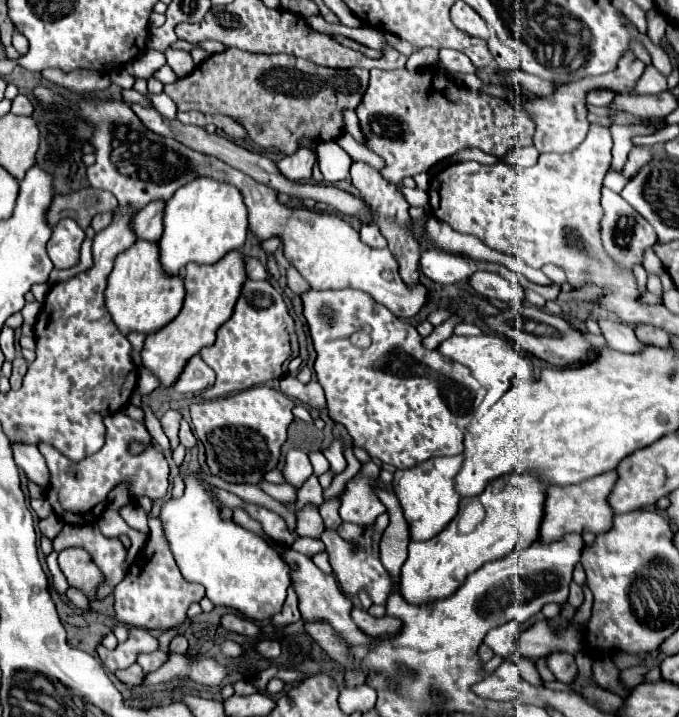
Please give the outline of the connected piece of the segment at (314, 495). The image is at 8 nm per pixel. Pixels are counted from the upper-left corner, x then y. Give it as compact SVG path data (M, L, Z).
M310 475L304 485L298 489L296 493L296 503L294 503L294 509L302 509L306 503L314 503L316 507L320 507L320 503L324 501L322 497L322 487L318 483L318 477L316 475Z

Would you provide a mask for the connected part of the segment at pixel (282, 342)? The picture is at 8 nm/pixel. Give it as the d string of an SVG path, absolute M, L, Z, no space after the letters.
M248 279L242 285L234 315L218 329L216 343L200 351L200 357L216 373L216 383L204 391L206 399L224 397L286 375L288 363L298 357L298 341L282 295L268 281Z

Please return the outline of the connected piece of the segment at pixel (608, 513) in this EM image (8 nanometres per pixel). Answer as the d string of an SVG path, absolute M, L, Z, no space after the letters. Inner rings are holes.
M616 471L602 473L600 477L592 477L592 481L582 481L580 485L558 487L552 485L546 491L546 505L544 505L544 519L540 523L540 537L538 541L558 541L566 533L604 533L612 527L614 513L606 501L612 485L616 481Z

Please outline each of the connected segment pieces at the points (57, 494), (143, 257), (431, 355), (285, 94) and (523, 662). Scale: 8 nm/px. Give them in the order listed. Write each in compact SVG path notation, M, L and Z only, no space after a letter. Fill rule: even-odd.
M118 411L114 415L108 415L104 419L104 425L106 425L104 447L80 463L66 459L50 445L40 445L40 451L46 457L46 465L48 465L50 477L52 477L52 481L50 481L52 485L46 491L46 497L58 515L66 515L66 517L62 517L66 523L78 525L78 523L94 521L102 513L102 509L106 509L108 493L116 485L126 483L126 481L130 483L129 496L137 498L131 499L136 502L143 496L148 497L151 501L162 499L168 491L168 475L170 475L168 463L166 463L164 455L154 447L152 437L148 435L144 423ZM134 441L138 441L146 447L140 455L130 453L130 443L134 443Z
M136 241L128 251L116 257L114 269L108 277L108 287L104 291L106 309L120 329L120 333L156 333L164 325L168 325L182 309L184 301L184 285L182 277L164 277L160 261L158 261L158 243Z
M308 289L300 299L316 351L314 371L318 383L326 391L328 415L332 421L340 421L348 429L356 447L396 469L410 469L432 457L462 453L464 431L486 395L486 389L472 377L468 367L450 361L438 351L428 351L414 325L396 319L384 305L376 303L364 291ZM364 325L372 327L372 345L368 349L358 349L350 343L350 335Z
M226 49L220 55L210 55L202 61L188 77L182 77L170 85L164 85L164 93L174 99L178 111L202 111L220 113L234 117L244 123L252 141L260 147L276 147L278 151L292 155L300 149L300 139L310 139L314 143L334 141L342 135L342 109L354 109L368 87L366 69L330 69L314 65L306 59L294 55L256 55L240 49Z
M512 655L510 659L518 665L520 675L522 675L530 685L534 685L534 687L542 687L542 685L544 685L544 681L542 681L542 677L540 677L536 665L534 665L530 659L524 659L522 655Z

